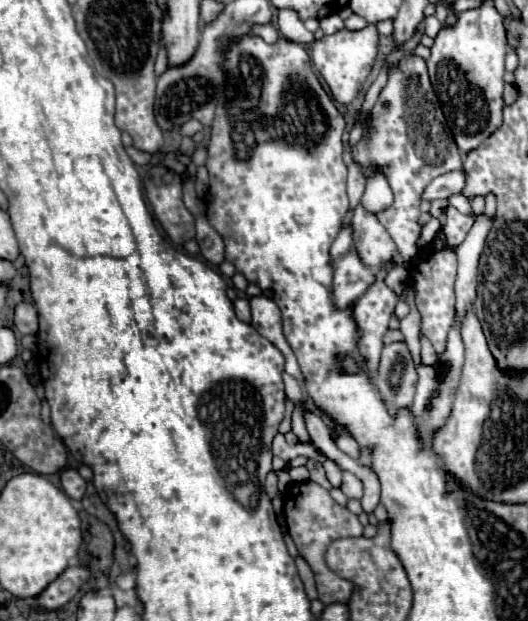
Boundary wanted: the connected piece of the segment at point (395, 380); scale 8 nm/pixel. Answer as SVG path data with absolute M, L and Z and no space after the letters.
M393 342L383 346L375 384L391 414L399 408L411 406L417 384L417 368L413 364L407 342Z

